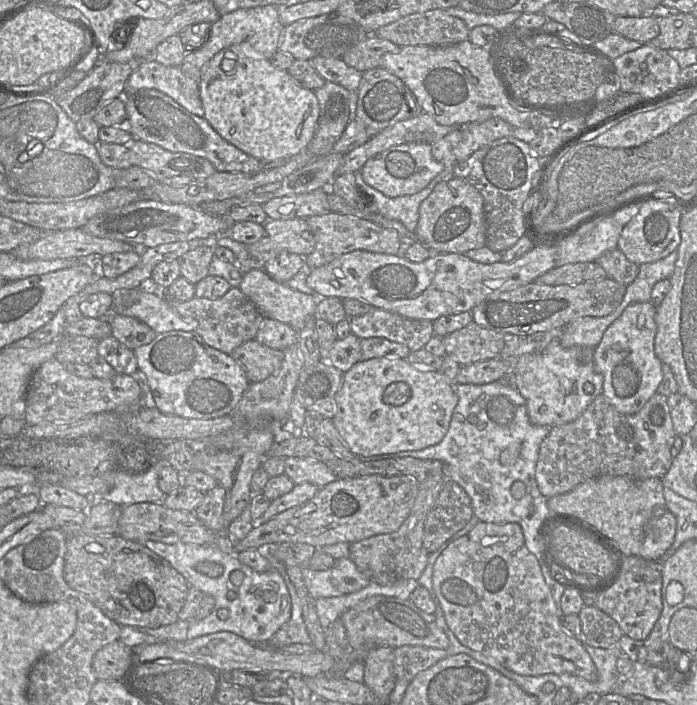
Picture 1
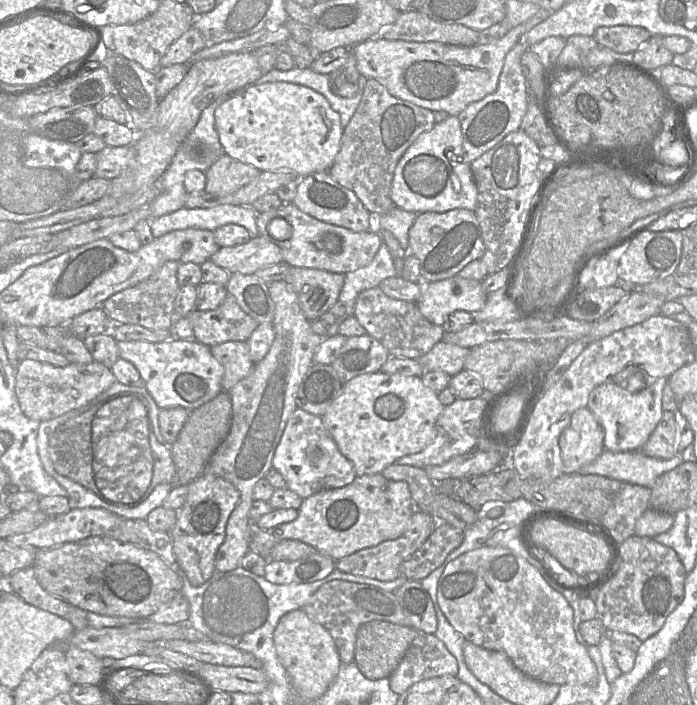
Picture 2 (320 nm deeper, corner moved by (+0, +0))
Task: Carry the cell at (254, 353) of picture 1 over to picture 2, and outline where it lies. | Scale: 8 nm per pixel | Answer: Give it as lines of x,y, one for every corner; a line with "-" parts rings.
246,341
224,342
210,347
210,351
224,368
221,382
224,391
231,390
247,377
255,366

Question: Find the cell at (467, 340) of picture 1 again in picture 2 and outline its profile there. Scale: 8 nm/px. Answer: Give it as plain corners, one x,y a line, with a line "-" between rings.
442,340
418,361
425,372
441,371
453,377
465,369
465,361
469,353
468,348

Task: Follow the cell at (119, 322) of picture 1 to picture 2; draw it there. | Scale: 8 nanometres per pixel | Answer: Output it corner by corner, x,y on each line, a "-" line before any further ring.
168,261
140,283
106,299
102,307
112,324
134,324
158,332
172,332
175,321
175,298
179,290
177,270
180,262

